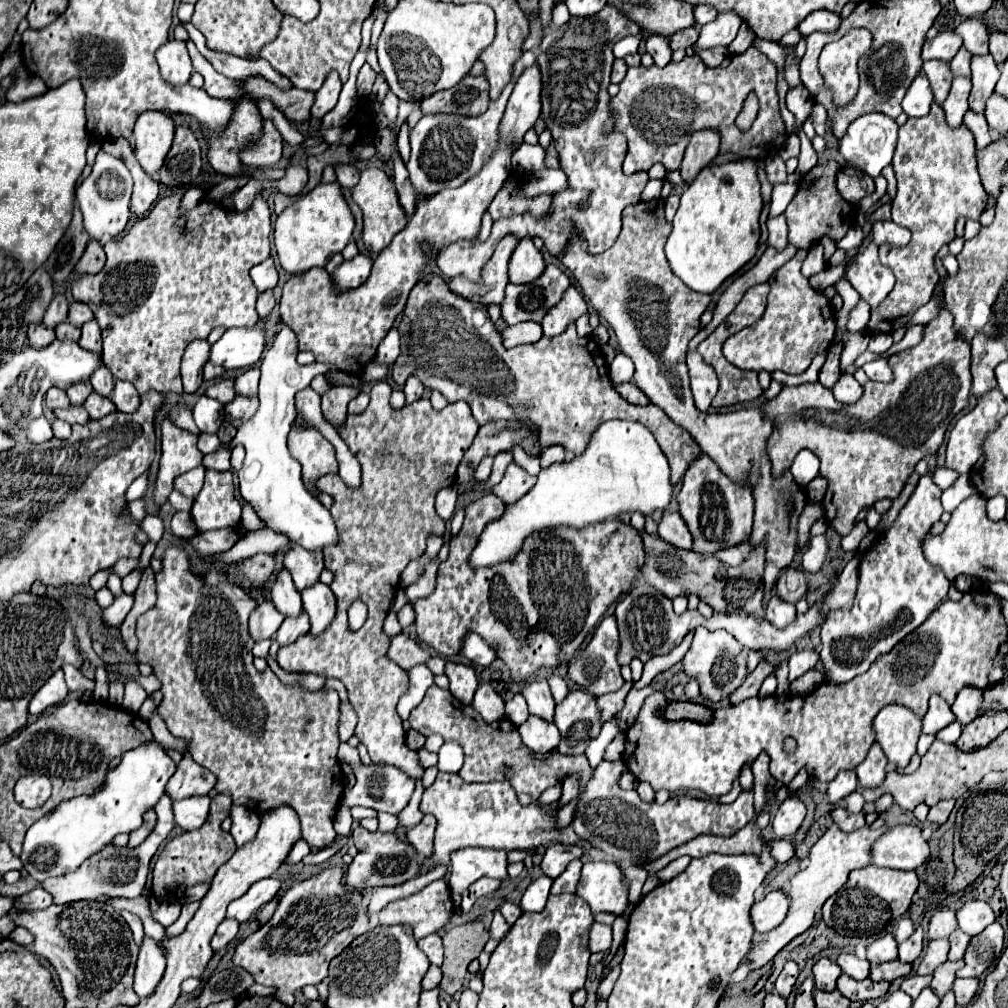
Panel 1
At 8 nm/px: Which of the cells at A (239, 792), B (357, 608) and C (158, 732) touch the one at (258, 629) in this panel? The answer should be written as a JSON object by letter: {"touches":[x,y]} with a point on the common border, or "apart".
{"A":{"touches":[247,623]},"B":"apart","C":"apart"}

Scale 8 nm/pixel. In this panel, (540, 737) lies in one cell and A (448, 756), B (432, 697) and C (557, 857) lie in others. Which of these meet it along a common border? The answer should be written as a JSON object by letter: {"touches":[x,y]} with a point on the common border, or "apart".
{"A":"apart","B":{"touches":[525,745]},"C":"apart"}

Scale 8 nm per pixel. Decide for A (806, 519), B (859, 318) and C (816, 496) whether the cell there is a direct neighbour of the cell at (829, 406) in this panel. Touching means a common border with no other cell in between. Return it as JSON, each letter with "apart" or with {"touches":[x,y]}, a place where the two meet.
{"A":{"touches":[822,509]},"B":"apart","C":{"touches":[826,488]}}

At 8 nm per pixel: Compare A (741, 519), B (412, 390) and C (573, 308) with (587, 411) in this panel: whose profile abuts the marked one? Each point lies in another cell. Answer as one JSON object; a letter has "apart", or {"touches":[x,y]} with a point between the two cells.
{"A":{"touches":[687,467]},"B":{"touches":[416,377]},"C":{"touches":[559,333]}}

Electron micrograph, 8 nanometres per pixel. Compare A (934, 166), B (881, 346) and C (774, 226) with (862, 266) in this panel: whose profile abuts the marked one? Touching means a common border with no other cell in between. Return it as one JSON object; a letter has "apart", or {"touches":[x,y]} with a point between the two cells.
{"A":{"touches":[893,278]},"B":"apart","C":"apart"}

